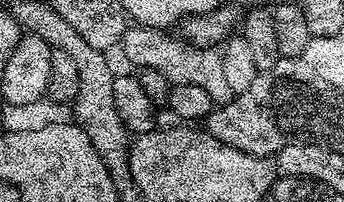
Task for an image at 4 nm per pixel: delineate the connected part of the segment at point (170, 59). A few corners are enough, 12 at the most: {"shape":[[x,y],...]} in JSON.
{"shape":[[139,23],[122,50],[137,70],[202,87],[217,106],[234,94],[215,48]]}

